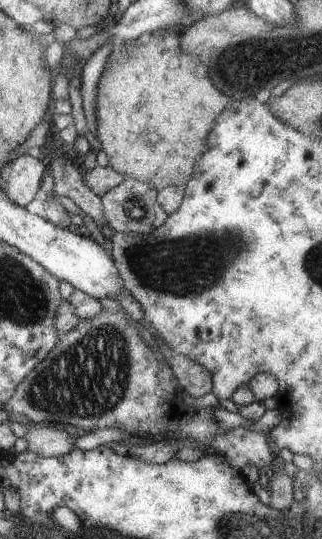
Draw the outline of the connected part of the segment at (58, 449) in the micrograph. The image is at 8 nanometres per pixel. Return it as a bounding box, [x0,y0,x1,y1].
[28,422,76,457]

